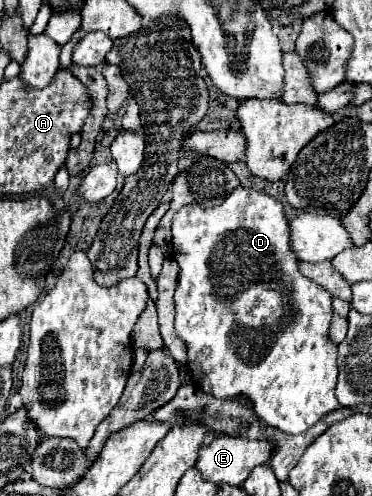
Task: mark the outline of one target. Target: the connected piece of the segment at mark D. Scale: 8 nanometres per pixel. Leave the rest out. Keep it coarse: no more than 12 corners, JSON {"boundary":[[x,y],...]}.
{"boundary":[[282,204],[172,222],[198,388],[302,434],[340,408],[332,296]]}

